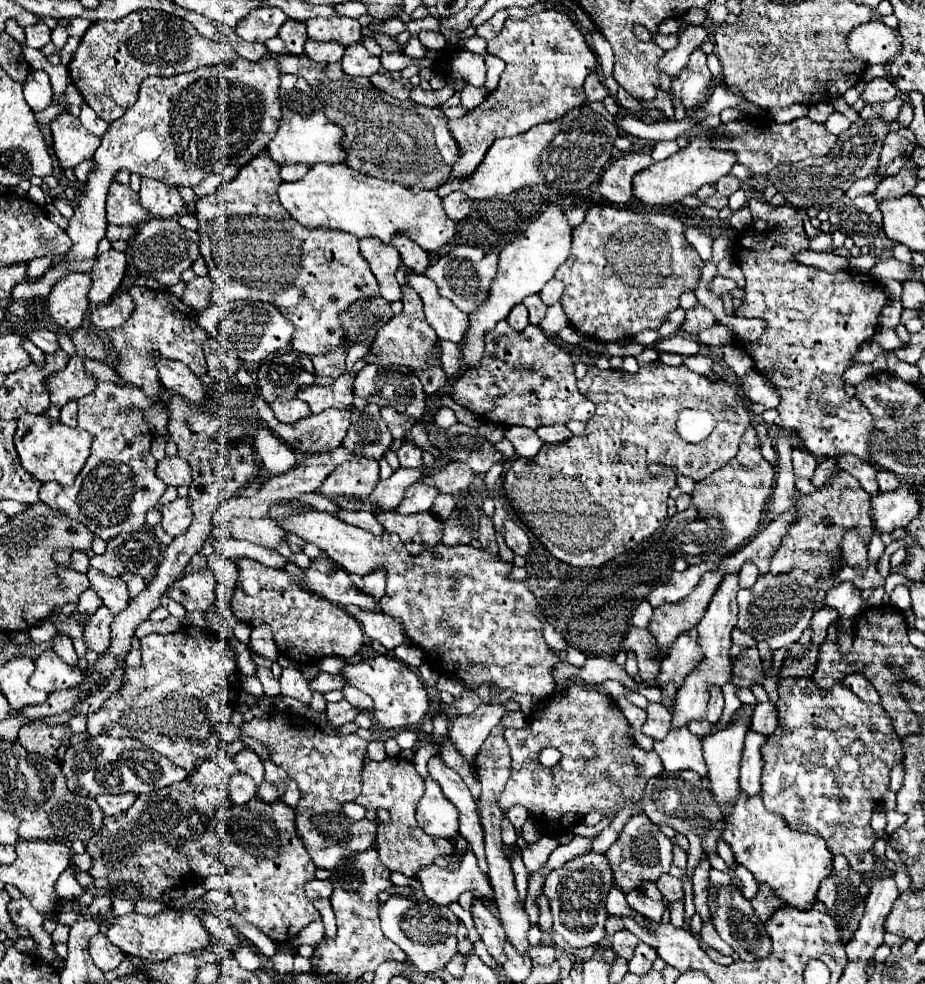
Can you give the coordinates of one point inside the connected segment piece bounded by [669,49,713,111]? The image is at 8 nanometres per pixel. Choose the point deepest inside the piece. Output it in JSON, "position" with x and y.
{"position":[692,85]}

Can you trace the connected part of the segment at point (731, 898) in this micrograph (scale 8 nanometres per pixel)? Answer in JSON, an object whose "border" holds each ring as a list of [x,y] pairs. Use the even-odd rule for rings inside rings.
{"border":[[[733,885],[721,887],[717,903],[719,903],[717,915],[711,921],[713,921],[719,937],[725,943],[729,943],[743,961],[759,961],[759,959],[767,957],[771,953],[771,941],[769,941],[769,937],[765,933],[765,925],[759,923],[759,919],[751,911],[751,903],[741,895],[741,891],[735,889]]]}

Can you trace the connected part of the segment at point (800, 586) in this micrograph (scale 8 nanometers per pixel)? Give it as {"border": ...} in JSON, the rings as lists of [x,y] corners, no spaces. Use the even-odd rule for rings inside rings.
{"border":[[[791,571],[787,575],[759,577],[751,589],[737,593],[739,621],[737,627],[757,641],[767,641],[769,649],[781,649],[795,643],[811,621],[815,605],[811,601],[811,589],[815,587],[815,575],[807,571]]]}

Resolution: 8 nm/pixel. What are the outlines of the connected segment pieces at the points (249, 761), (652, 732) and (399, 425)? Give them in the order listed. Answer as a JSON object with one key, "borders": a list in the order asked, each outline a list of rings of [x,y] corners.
{"borders":[[[[243,749],[241,753],[237,753],[235,757],[235,763],[239,767],[239,773],[243,775],[249,775],[255,785],[261,785],[265,781],[265,771],[263,771],[263,763],[259,759],[259,755],[253,751],[253,749]]],[[[649,703],[647,705],[647,721],[643,723],[643,733],[647,737],[653,737],[655,741],[661,741],[663,735],[669,733],[671,723],[671,711],[665,709],[661,703]]],[[[381,407],[381,417],[383,417],[383,421],[387,423],[387,427],[389,427],[389,431],[391,431],[391,435],[395,437],[395,439],[403,439],[405,437],[405,433],[413,427],[413,421],[409,421],[405,415],[401,415],[401,413],[397,413],[395,409],[391,409],[391,407]]]]}

